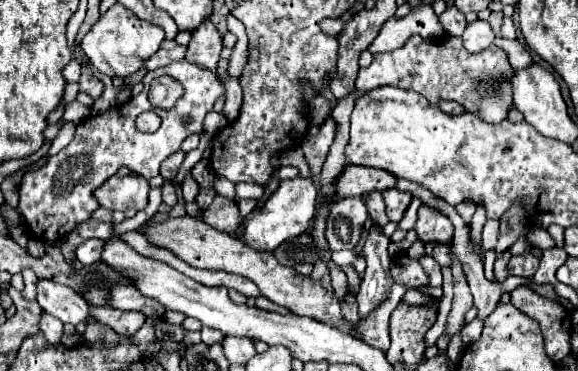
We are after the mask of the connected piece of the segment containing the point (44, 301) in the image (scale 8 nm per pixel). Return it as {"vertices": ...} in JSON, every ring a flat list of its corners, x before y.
{"vertices":[[39,278,37,280,37,298,39,306,43,308,43,312,59,318,61,322,71,322,71,324,79,324,79,322,91,322,89,314,89,304,85,302,85,298,75,292,69,286,63,284,55,284,47,278]]}

